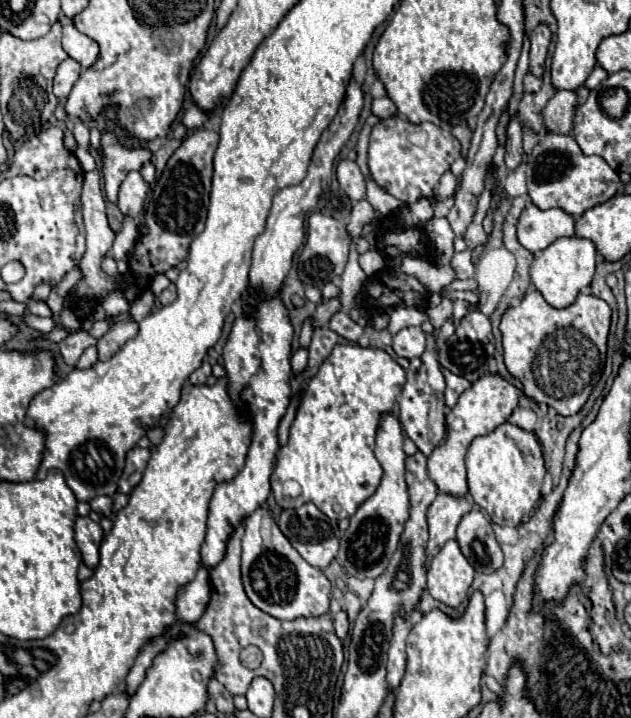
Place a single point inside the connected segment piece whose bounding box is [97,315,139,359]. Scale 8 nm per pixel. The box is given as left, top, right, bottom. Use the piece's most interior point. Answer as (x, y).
(123, 329)

